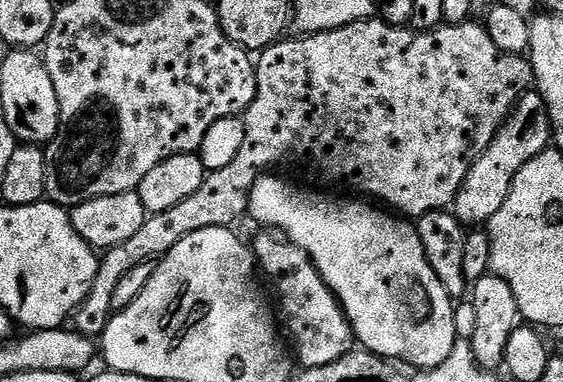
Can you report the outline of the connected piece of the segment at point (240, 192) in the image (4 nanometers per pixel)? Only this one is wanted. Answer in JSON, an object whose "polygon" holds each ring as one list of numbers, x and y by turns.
{"polygon":[[366,19,344,25,338,29,329,29,325,33,297,35,294,41,282,39,267,46,266,49,260,50,255,61,257,90,255,91,255,99,243,114,245,130,243,131,243,147,239,151,239,155,233,162,227,163,227,167,219,167,206,172,203,187,199,187,199,191,195,191,195,195,183,199,183,203,178,203,167,211,148,214,143,227,139,227,138,233,131,239,127,239,127,243,119,243,119,247,104,250,97,266,95,283,91,285,91,291,85,302,71,318,72,324,77,324,74,325,76,332,80,333,82,337,100,338,101,334,105,332,105,323,111,313,111,294,115,291,115,283,119,283,119,279,123,279,123,275,127,275,127,271,132,271,134,267,140,265,150,264,154,259,167,256,176,245,183,243,183,239,187,235,191,235,195,231,203,231,207,227,224,229,236,226,241,218,249,213,249,193,252,191,253,185,263,175,276,170,273,168,283,164,284,161,310,161,327,180,334,181,337,185,346,185,347,188,357,192,354,194,364,195,409,219,419,219,424,213,440,213,448,210,452,206,453,200,457,198,459,187,463,187,463,179,467,179,467,171,471,171,471,167,479,159,479,155,483,155,483,151,487,151,487,147,493,142,501,126,509,120,513,110,516,109,522,95,530,92,531,86,534,84,533,67,524,56,499,51,499,47,495,47,495,43,491,43,491,35,485,30,484,24,473,24,446,25,442,23,435,29,414,31,409,27,389,25,384,19]]}

